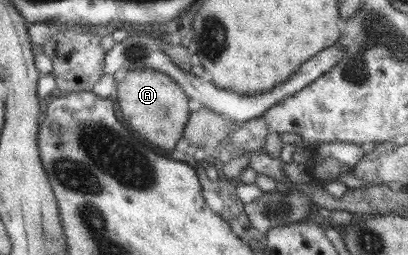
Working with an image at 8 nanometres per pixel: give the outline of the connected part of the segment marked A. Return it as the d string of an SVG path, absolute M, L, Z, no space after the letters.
M132 69L117 77L116 86L117 91L113 97L130 129L160 149L175 149L176 142L183 137L184 125L192 109L187 105L186 94L178 84L165 73L152 69Z

